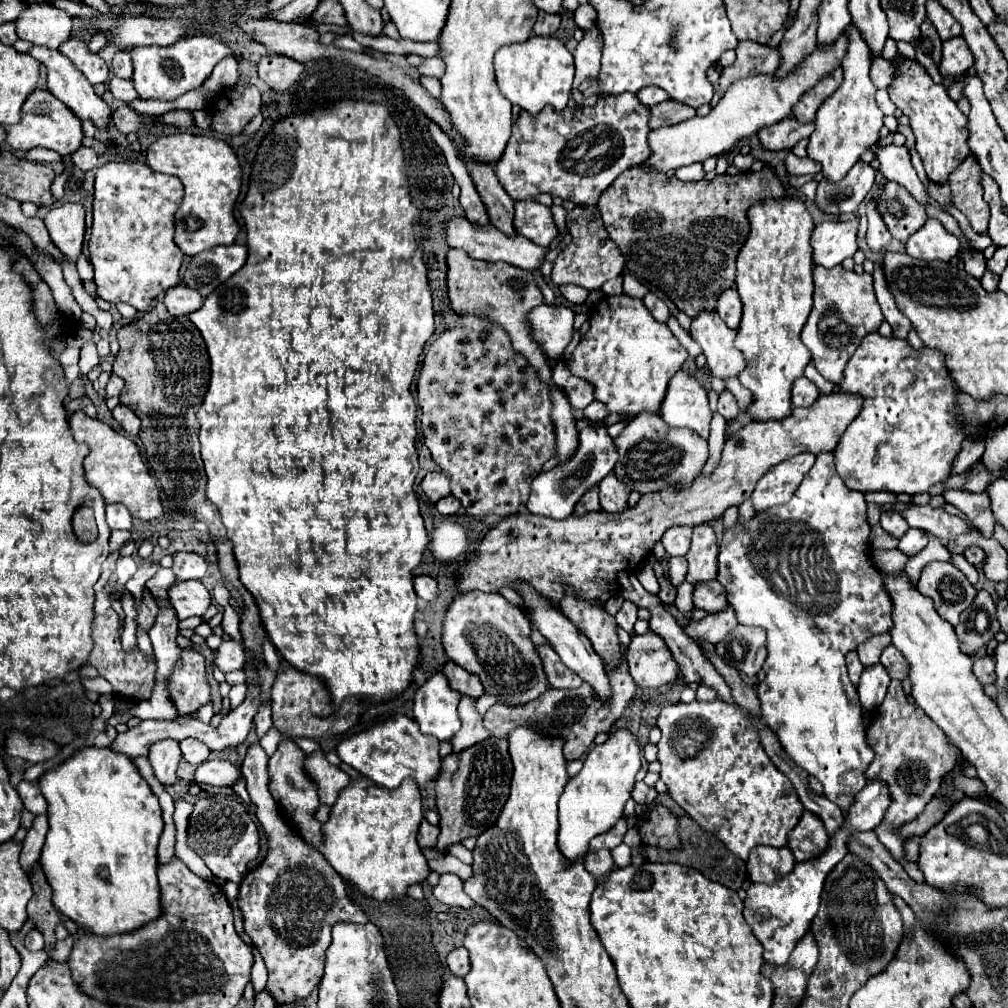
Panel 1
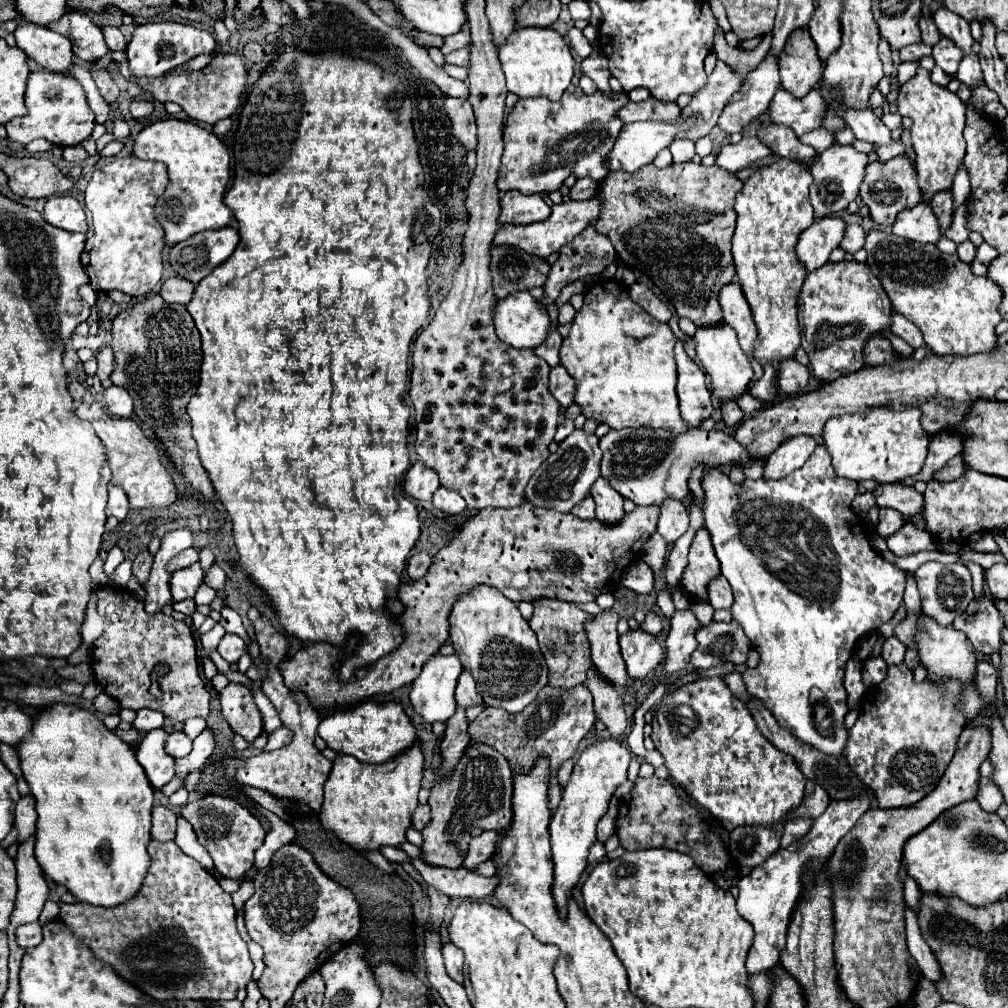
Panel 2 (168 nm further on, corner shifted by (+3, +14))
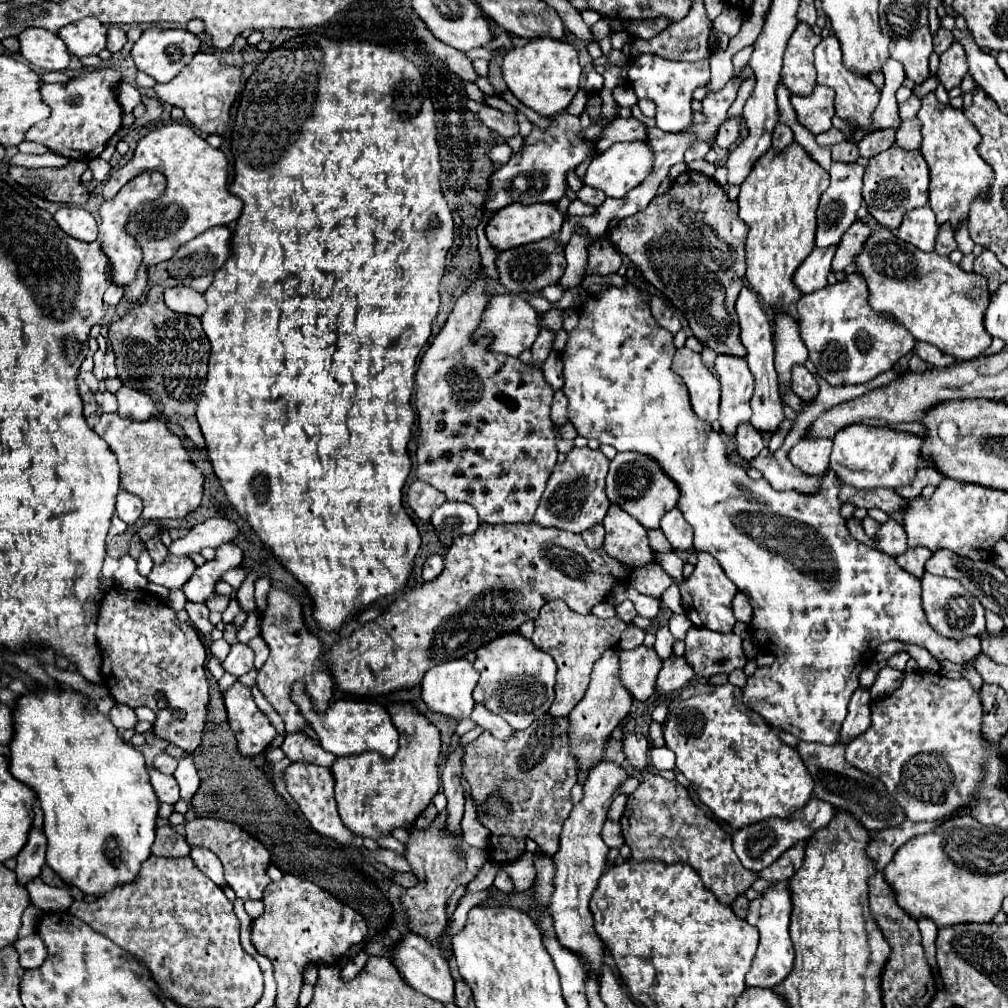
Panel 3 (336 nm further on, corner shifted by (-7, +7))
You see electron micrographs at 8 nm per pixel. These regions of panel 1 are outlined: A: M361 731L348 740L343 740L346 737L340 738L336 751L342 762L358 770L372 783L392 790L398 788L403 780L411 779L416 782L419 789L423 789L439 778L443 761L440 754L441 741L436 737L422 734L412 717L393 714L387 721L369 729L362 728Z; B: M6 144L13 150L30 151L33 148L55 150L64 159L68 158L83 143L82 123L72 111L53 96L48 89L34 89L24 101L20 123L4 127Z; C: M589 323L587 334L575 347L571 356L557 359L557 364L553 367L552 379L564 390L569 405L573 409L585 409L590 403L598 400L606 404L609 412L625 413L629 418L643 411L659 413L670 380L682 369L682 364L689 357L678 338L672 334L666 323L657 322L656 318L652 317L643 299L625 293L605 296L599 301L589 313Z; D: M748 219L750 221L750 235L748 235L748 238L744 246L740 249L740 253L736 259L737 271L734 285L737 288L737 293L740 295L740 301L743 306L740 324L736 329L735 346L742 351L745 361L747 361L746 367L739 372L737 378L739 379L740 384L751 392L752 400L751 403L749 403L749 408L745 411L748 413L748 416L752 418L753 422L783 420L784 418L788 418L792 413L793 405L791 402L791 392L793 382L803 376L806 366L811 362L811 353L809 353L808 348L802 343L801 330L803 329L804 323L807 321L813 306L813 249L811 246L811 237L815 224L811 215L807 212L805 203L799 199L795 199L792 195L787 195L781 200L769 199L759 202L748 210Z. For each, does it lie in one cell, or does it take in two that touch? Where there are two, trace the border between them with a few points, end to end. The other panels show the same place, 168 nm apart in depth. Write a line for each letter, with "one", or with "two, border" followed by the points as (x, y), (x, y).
A: one
B: one
C: two, border (566, 359), (564, 362), (570, 372), (592, 384), (592, 392), (595, 399)
D: one

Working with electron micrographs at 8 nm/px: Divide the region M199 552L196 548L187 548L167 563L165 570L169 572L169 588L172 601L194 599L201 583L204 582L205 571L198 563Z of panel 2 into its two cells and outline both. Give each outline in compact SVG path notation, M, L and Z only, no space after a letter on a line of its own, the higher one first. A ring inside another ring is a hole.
M187 548L179 552L177 556L167 563L165 570L170 574L176 572L176 570L182 570L188 568L188 566L192 566L192 564L198 563L199 560L199 552L196 548Z
M195 563L170 574L169 588L171 588L172 601L194 599L199 586L204 582L205 573L201 564Z

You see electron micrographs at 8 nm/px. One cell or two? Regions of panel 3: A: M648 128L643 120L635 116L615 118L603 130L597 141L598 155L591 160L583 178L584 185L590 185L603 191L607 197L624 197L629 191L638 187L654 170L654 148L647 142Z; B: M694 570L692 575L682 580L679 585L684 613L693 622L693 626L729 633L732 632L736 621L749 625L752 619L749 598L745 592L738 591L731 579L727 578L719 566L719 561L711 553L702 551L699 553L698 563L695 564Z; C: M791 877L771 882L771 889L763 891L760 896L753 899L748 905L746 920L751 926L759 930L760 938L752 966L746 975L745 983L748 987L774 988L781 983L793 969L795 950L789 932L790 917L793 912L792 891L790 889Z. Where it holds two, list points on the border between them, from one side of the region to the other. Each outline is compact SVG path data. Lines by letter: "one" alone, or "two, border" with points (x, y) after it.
A: two, border (646, 140), (619, 141), (598, 152)
B: two, border (738, 592), (732, 597), (730, 602), (731, 610), (736, 620)
C: one

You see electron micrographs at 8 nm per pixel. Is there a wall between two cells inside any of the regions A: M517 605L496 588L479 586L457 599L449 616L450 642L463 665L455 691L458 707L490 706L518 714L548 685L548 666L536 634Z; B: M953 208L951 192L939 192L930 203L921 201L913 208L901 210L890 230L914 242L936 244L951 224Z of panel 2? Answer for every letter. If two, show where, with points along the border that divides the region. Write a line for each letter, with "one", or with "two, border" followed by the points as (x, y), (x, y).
A: two, border (463, 669), (469, 673), (474, 681), (476, 692), (484, 703)
B: two, border (930, 203), (930, 208), (938, 222), (941, 235)

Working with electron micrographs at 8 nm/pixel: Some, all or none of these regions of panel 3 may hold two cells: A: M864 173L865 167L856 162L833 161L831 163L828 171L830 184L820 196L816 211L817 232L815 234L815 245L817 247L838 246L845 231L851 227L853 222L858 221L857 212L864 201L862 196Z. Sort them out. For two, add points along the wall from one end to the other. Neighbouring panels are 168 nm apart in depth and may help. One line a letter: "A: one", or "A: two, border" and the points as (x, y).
A: one

